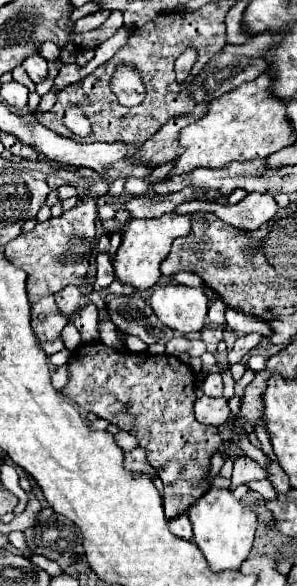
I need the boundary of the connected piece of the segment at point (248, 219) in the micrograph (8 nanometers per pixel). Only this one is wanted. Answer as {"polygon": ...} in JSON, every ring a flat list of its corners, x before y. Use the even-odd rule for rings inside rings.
{"polygon":[[249,193,237,205,189,201,189,203,181,203,179,207,175,207,175,213,189,215,195,211,213,211,227,225,233,225,243,231,253,231,253,229,259,229,263,223,267,223,271,217,275,217,277,207,279,205,269,193]]}

